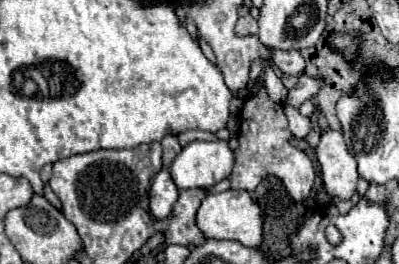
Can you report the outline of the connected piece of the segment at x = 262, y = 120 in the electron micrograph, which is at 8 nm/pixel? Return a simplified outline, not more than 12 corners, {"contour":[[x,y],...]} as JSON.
{"contour":[[258,87],[240,111],[230,189],[282,179],[304,201],[316,173],[282,105]]}

